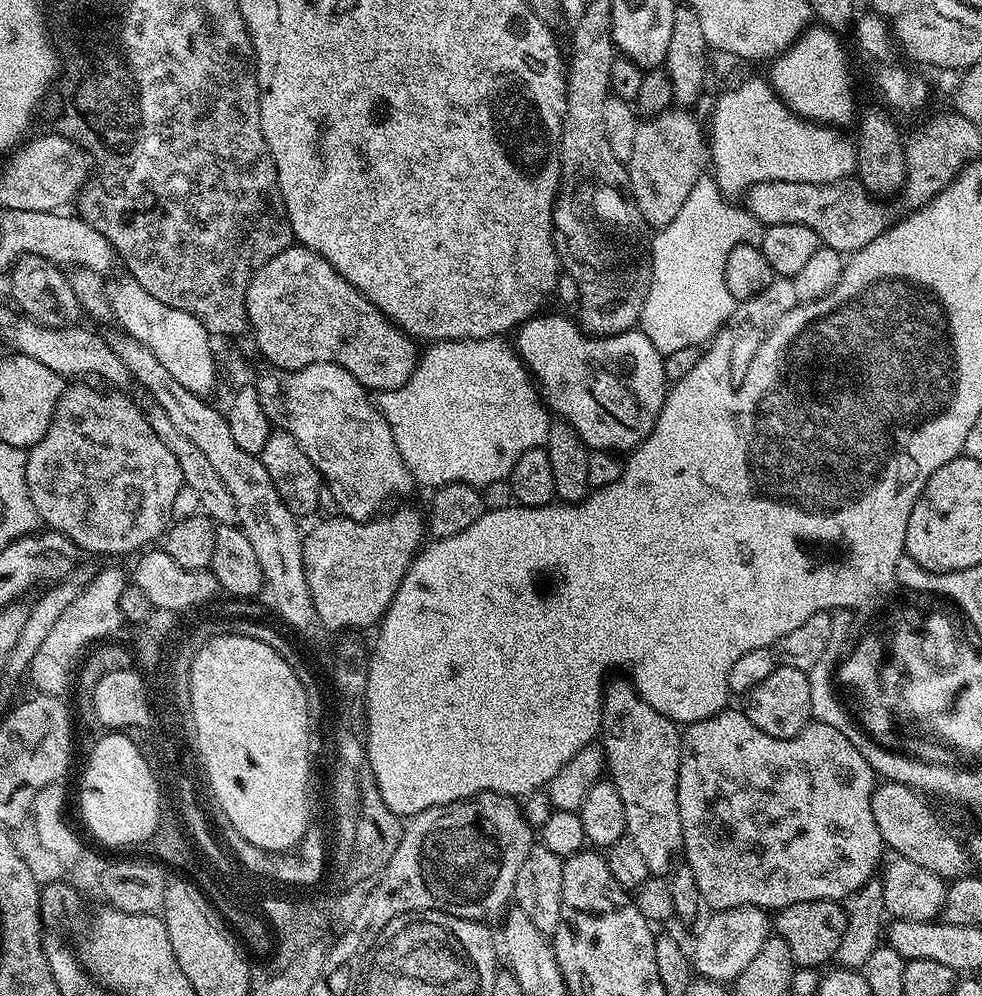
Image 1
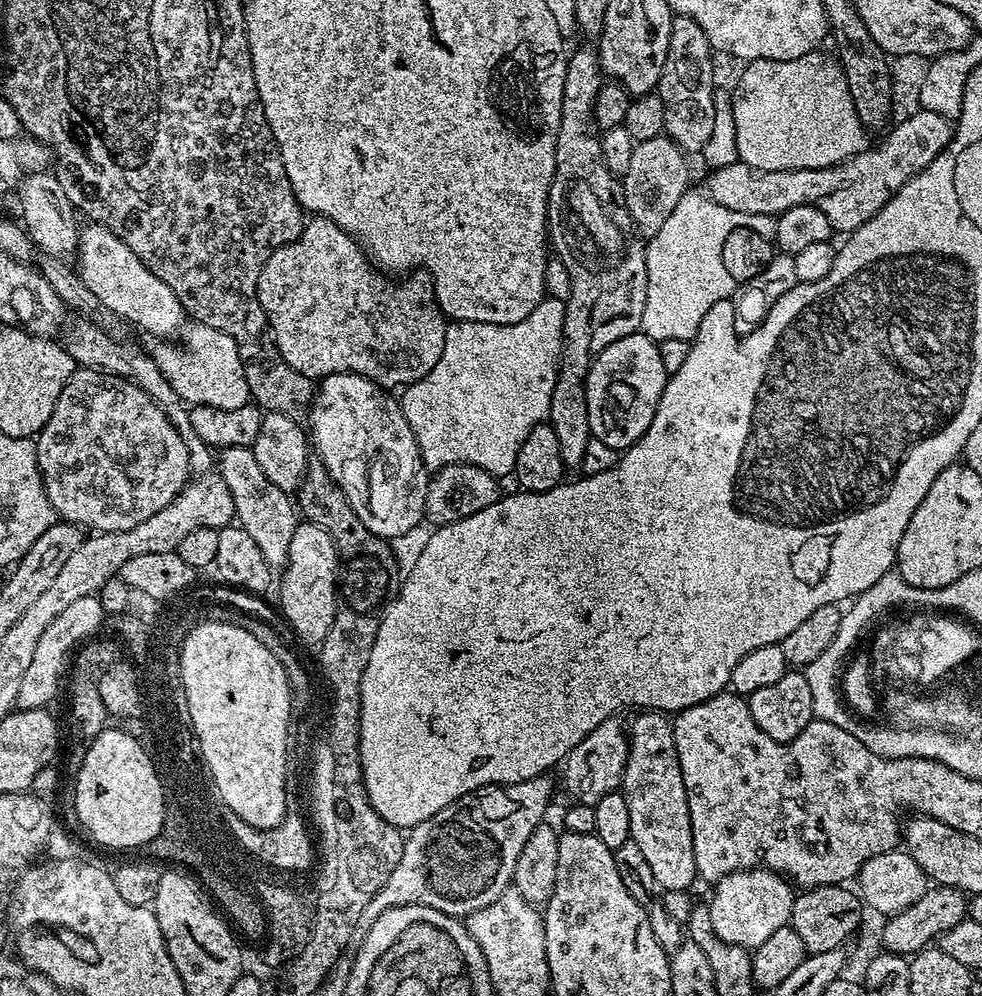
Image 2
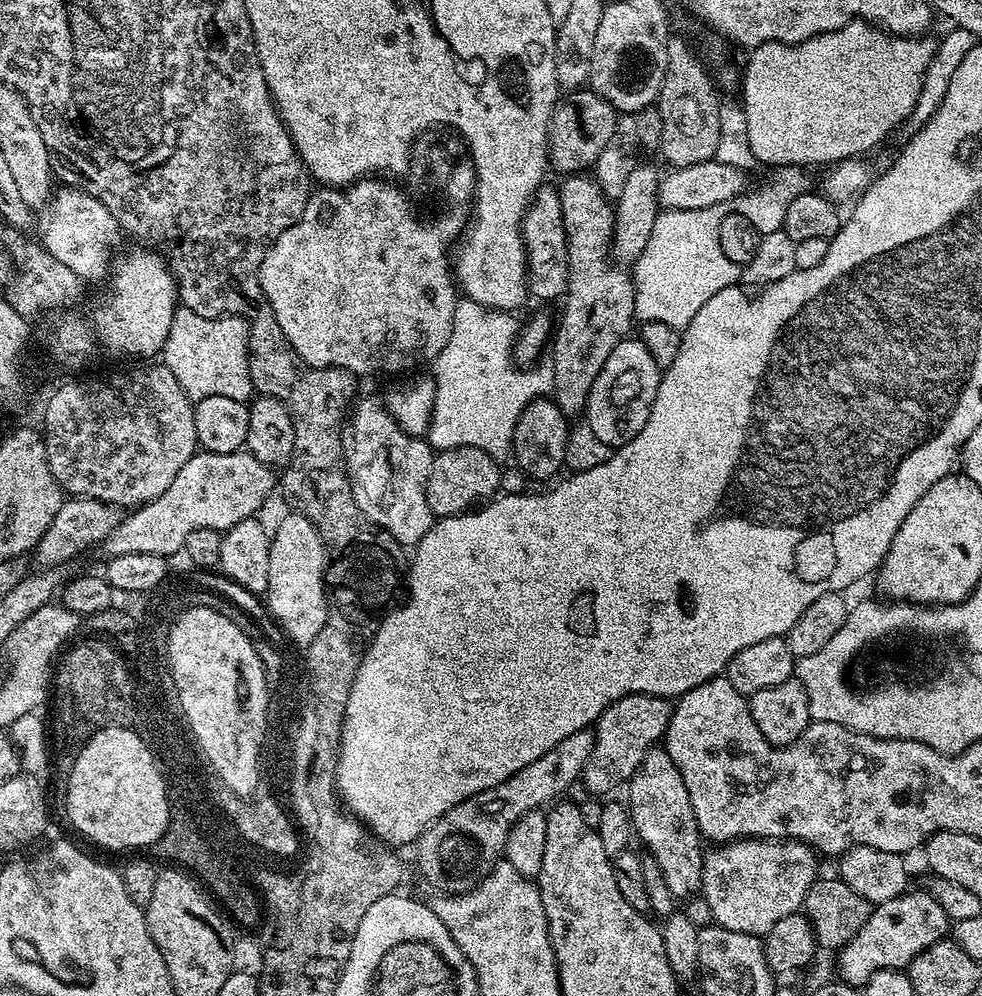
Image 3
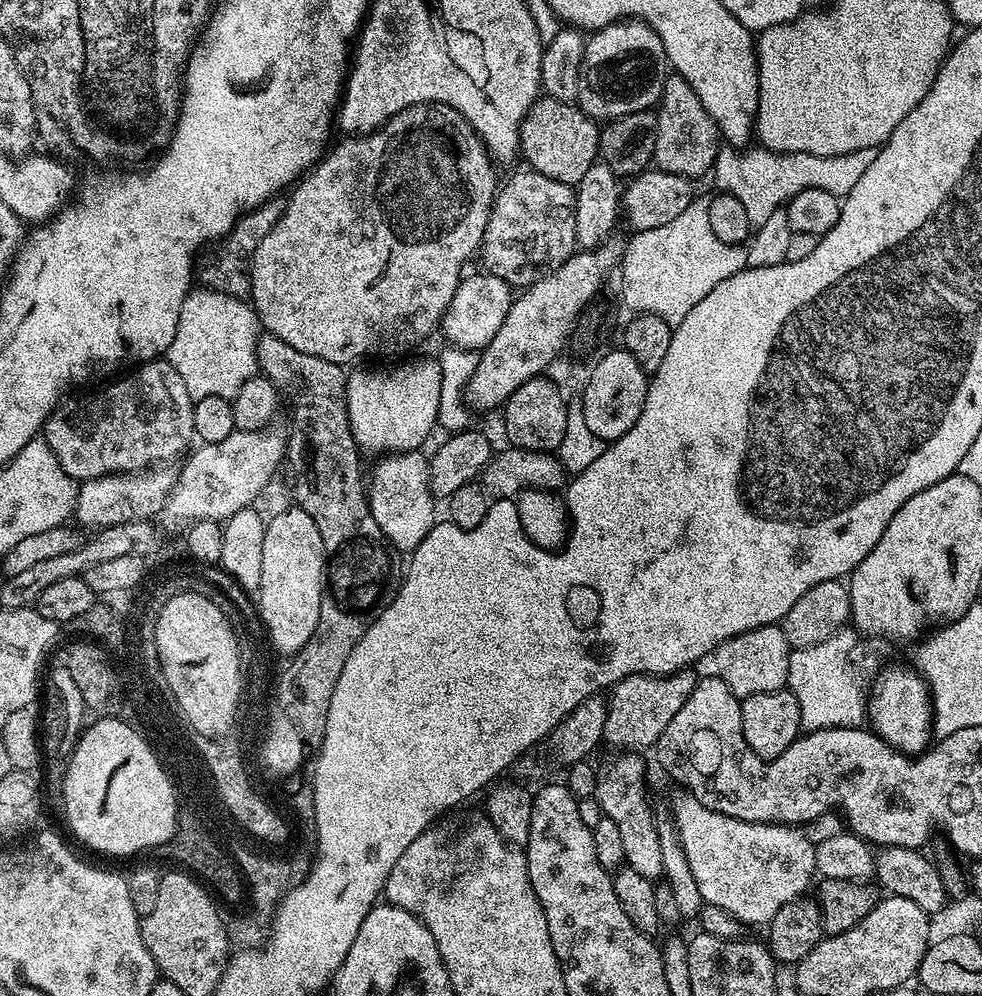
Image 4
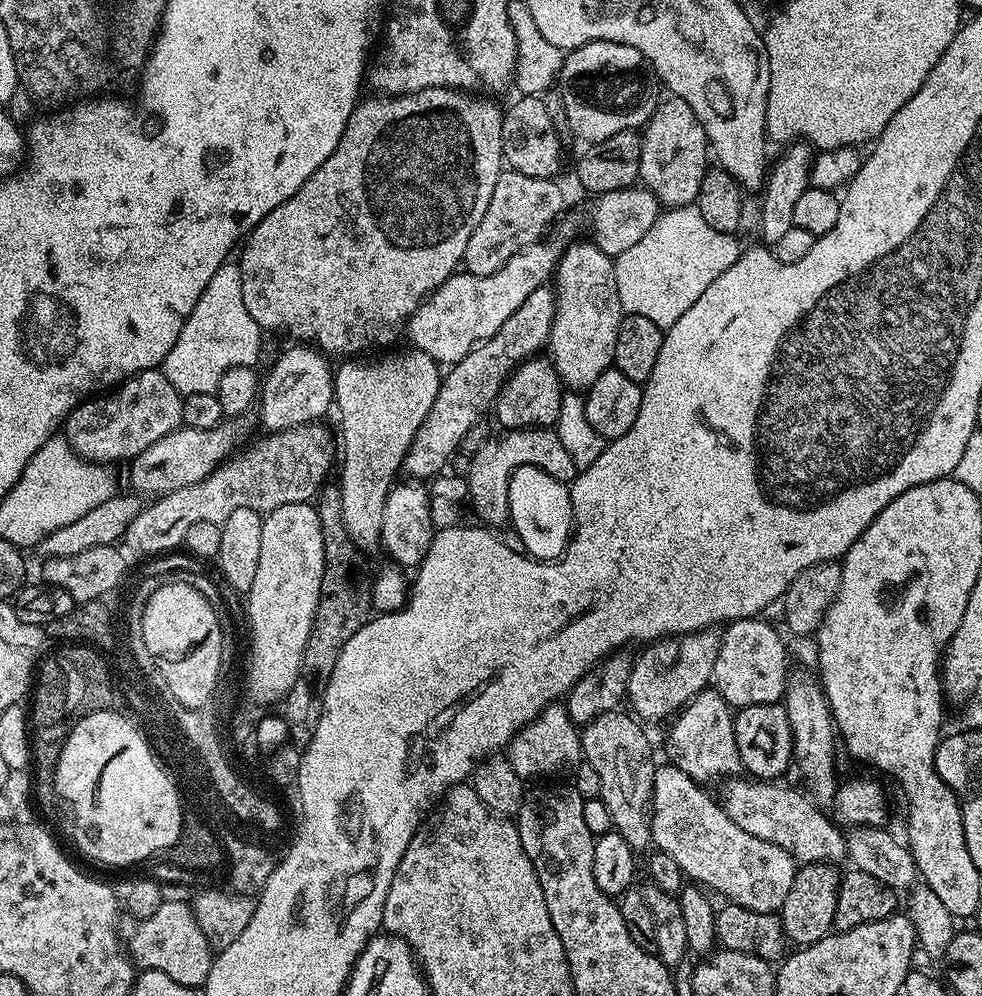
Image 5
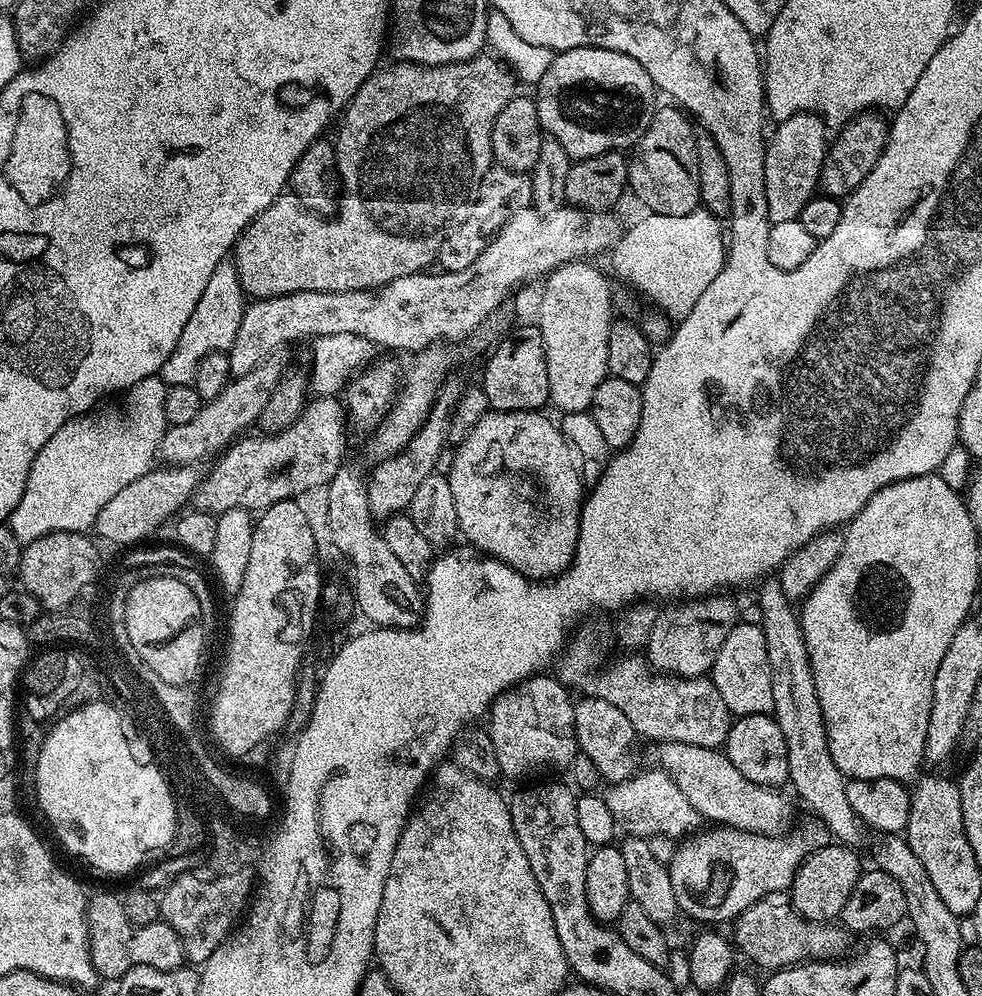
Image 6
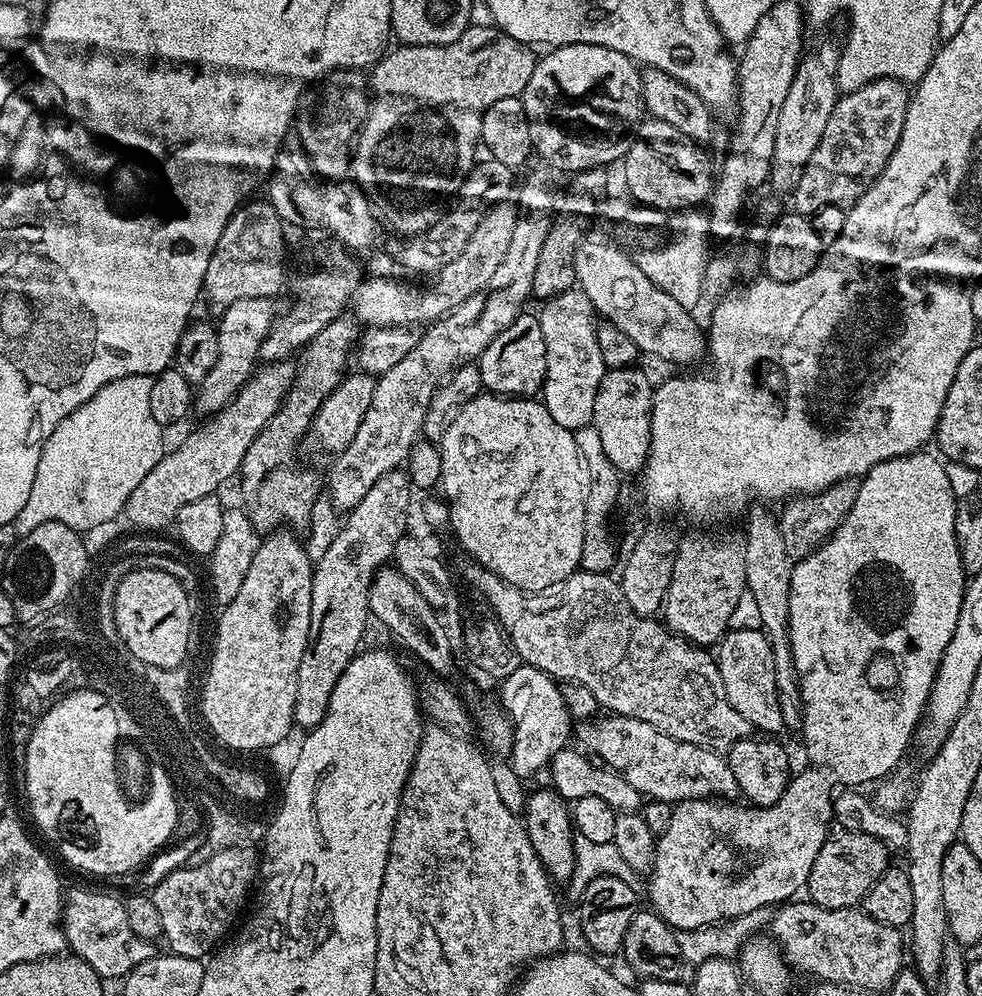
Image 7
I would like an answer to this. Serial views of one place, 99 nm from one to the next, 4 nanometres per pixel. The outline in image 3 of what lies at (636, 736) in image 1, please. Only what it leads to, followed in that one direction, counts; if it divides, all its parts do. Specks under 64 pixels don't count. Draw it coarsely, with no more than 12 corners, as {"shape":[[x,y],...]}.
{"shape":[[663,746],[627,781],[632,826],[673,897],[701,891],[705,849]]}

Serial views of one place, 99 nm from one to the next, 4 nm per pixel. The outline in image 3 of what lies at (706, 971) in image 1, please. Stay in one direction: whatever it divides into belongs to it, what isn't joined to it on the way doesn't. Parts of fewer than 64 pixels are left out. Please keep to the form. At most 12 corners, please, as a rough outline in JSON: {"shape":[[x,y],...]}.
{"shape":[[801,840],[704,853],[715,923],[763,937],[818,878]]}

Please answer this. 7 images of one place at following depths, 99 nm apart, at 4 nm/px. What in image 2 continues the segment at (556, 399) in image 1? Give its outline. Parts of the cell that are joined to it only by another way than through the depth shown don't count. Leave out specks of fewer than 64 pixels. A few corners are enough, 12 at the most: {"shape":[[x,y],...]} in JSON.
{"shape":[[641,331],[606,346],[584,379],[593,437],[646,434],[669,375]]}

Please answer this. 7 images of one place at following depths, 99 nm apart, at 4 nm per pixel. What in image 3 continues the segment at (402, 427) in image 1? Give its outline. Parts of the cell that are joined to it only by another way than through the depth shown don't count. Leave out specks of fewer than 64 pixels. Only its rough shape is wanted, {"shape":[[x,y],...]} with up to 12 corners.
{"shape":[[457,299],[430,368],[433,449],[503,457],[551,359],[514,362],[512,312]]}

